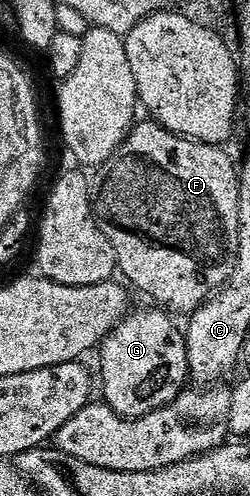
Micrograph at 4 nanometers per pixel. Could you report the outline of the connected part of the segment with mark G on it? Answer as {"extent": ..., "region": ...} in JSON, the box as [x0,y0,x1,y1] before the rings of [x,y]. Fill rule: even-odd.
{"extent":[103,310,189,419],"region":[[[132,310],[127,318],[103,340],[103,395],[108,407],[111,407],[123,419],[144,419],[146,415],[167,407],[174,399],[184,394],[183,386],[189,383],[187,364],[187,340],[184,332],[174,323],[166,310]]]}

